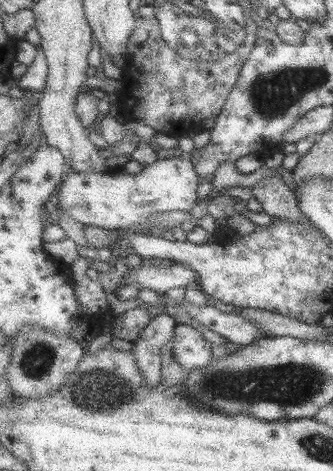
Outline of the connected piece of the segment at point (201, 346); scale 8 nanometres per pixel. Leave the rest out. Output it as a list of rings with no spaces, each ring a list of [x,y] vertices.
[[[178,324],[171,349],[175,359],[186,373],[213,362],[213,349],[201,331],[186,324]]]

